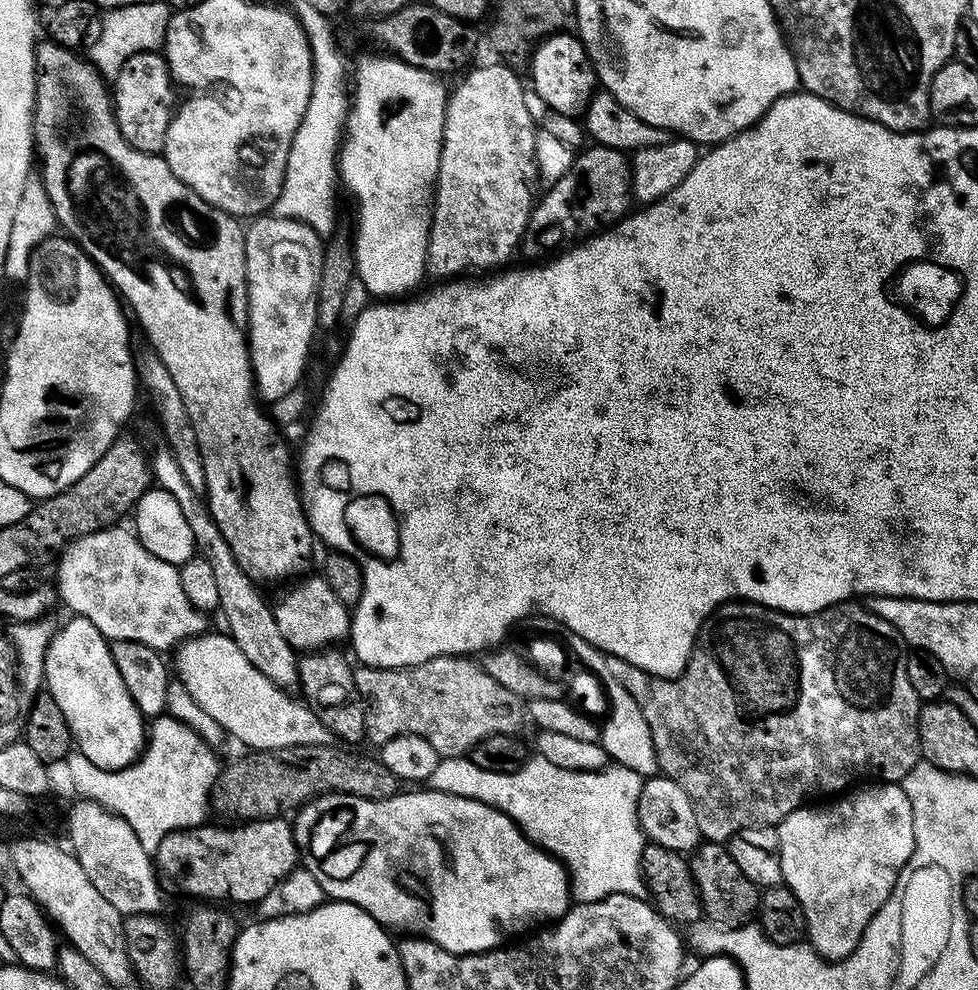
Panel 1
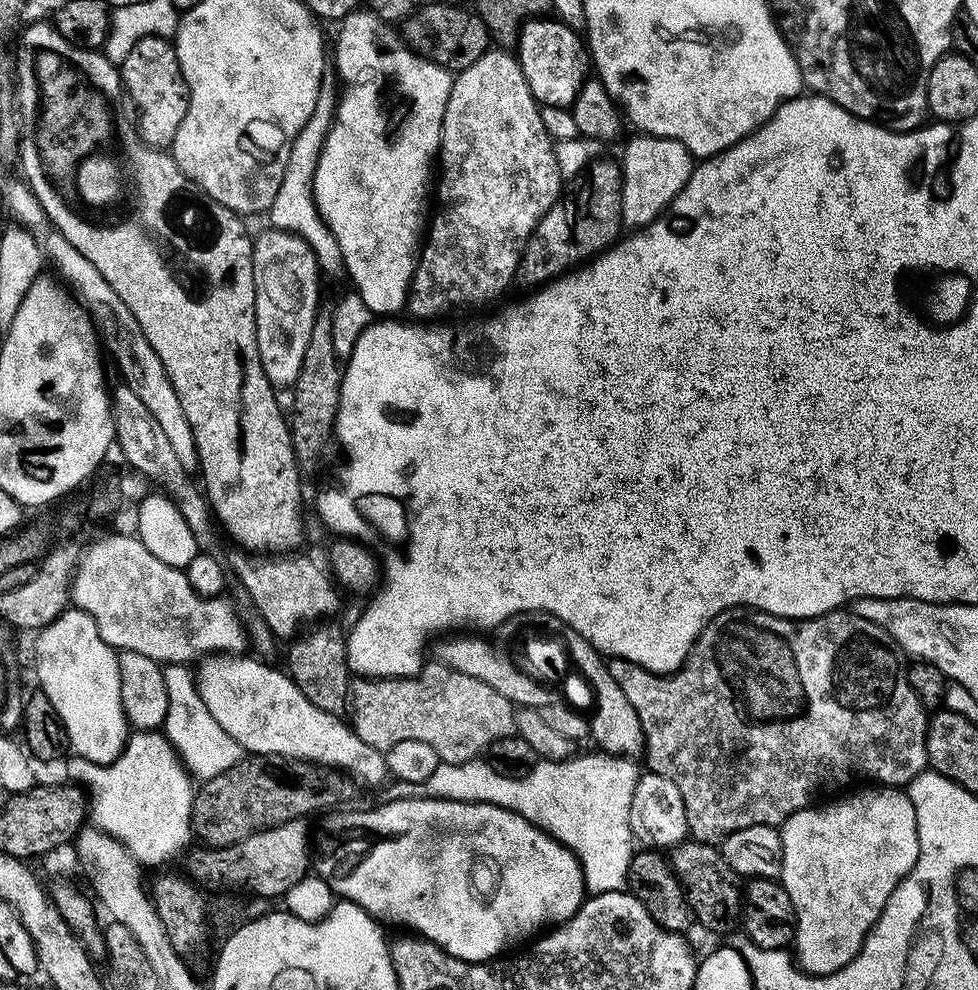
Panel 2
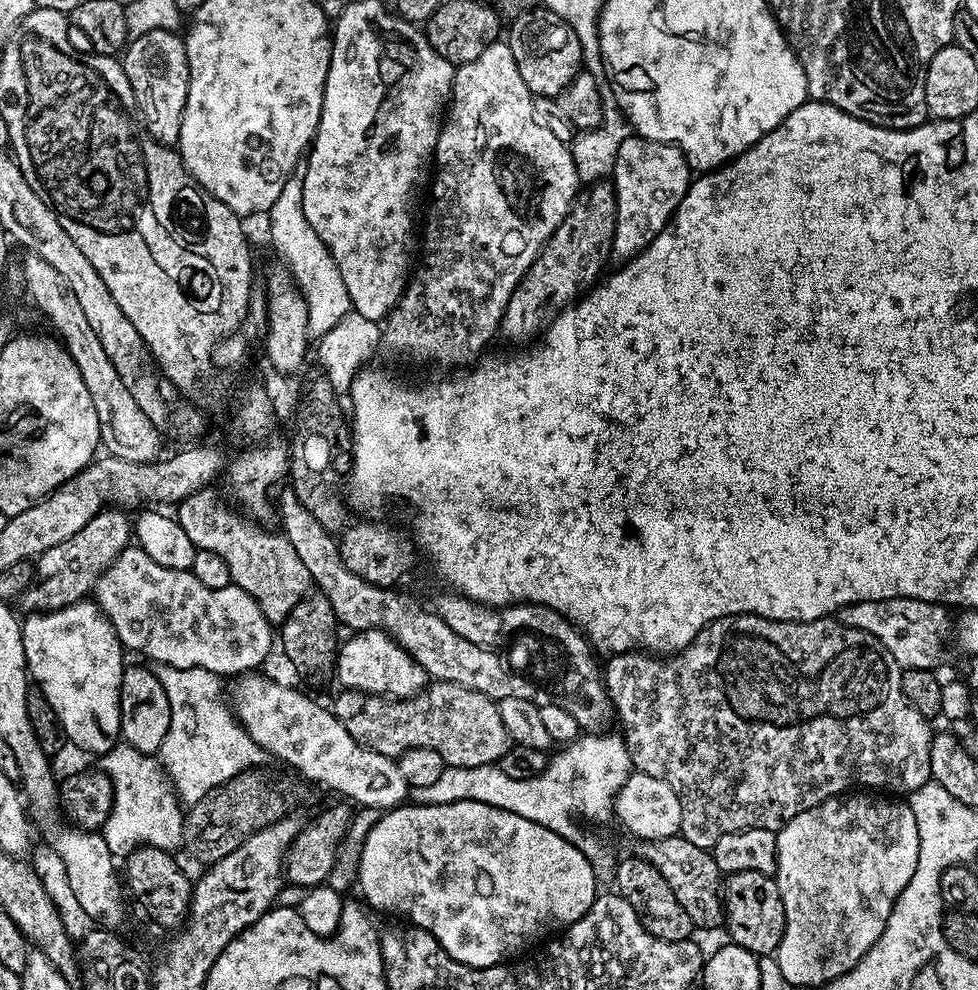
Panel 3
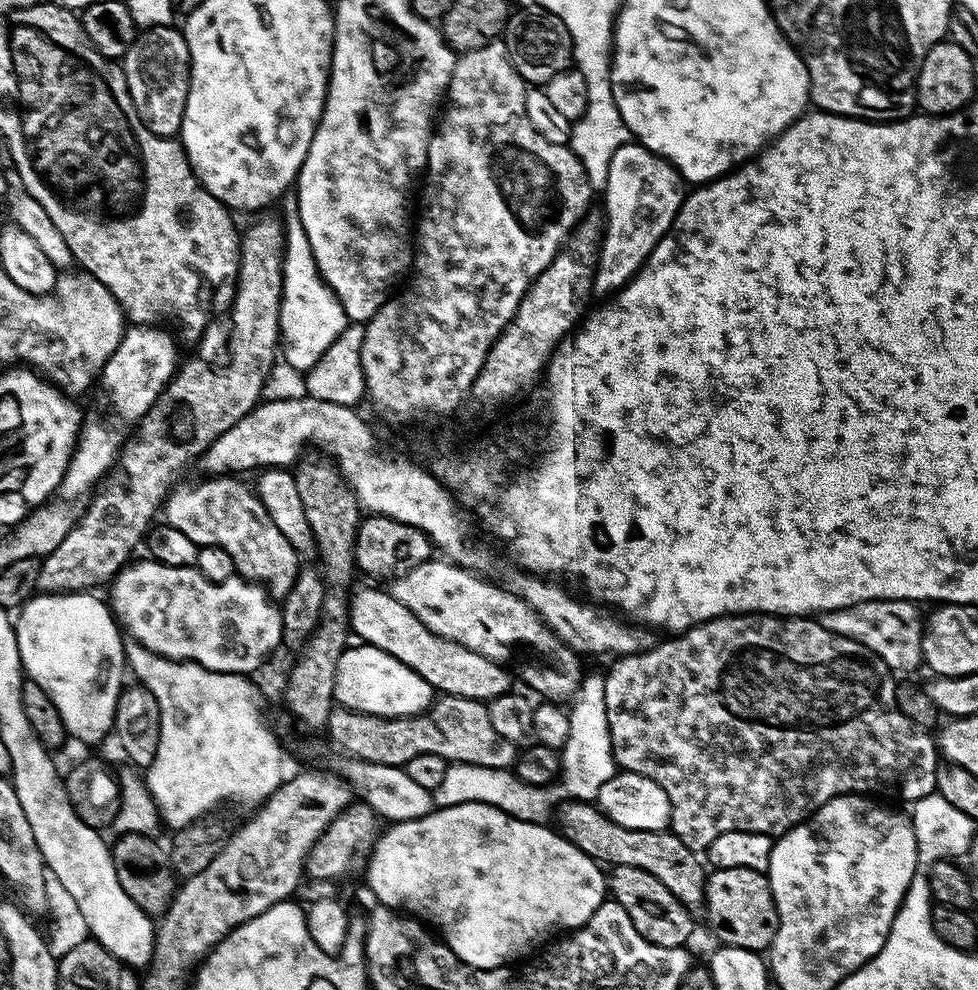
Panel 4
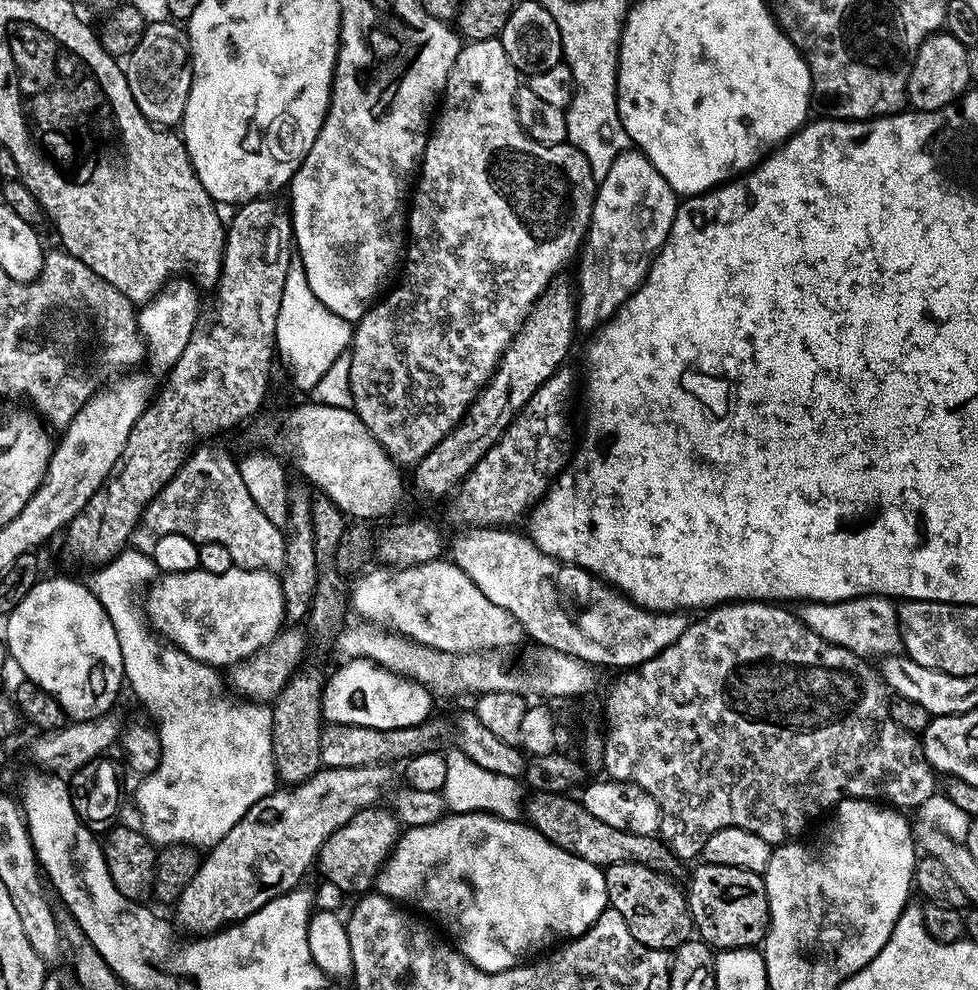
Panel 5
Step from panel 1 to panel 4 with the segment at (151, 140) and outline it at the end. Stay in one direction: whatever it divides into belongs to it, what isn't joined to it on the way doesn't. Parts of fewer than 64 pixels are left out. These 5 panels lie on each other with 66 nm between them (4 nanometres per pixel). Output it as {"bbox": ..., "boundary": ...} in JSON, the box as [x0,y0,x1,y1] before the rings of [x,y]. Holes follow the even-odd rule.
{"bbox":[122,27,188,137],"boundary":[[[179,27],[146,28],[137,35],[134,46],[122,61],[126,86],[136,114],[155,136],[175,137],[182,126],[188,101],[188,43]]]}

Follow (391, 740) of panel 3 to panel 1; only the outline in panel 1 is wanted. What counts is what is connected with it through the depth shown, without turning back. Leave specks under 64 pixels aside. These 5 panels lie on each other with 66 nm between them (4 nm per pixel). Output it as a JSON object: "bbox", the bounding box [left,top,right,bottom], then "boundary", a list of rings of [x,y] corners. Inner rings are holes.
{"bbox":[354,656,526,758],"boundary":[[[439,656],[405,668],[357,667],[354,682],[366,710],[365,737],[369,741],[372,739],[373,745],[379,746],[402,734],[418,734],[418,738],[426,738],[426,742],[430,742],[430,746],[434,746],[434,750],[438,750],[443,758],[471,753],[475,744],[494,734],[519,733],[520,723],[526,720],[526,708],[521,697],[510,694],[510,690],[494,682],[494,678],[490,678],[479,663],[472,662],[462,656]]]}

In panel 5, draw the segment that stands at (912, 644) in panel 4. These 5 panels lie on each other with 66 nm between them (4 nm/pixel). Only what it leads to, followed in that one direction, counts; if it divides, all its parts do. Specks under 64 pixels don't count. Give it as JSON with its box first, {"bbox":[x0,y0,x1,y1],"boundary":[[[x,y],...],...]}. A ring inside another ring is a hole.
{"bbox":[798,596,902,658],"boundary":[[[859,596],[853,600],[842,602],[818,602],[813,600],[805,603],[798,612],[798,619],[831,644],[842,646],[854,654],[865,658],[883,658],[899,653],[902,648],[900,634],[900,618],[898,608],[887,596]]]}

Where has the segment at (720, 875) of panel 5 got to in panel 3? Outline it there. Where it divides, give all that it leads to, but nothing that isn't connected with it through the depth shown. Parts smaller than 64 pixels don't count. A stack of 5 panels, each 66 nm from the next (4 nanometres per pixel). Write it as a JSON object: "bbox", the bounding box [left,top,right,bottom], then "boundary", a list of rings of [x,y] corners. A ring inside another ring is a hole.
{"bbox":[722,871,786,958],"boundary":[[[740,871],[731,873],[723,883],[722,899],[725,907],[724,928],[731,943],[750,950],[760,958],[775,953],[781,944],[786,928],[786,910],[778,892],[773,875],[760,871]]]}

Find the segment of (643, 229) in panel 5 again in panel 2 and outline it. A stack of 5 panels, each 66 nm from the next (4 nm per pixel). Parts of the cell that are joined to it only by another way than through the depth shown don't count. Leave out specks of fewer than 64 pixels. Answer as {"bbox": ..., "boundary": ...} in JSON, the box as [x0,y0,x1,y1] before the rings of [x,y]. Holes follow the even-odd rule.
{"bbox":[618,134,694,230],"boundary":[[[632,134],[624,144],[624,157],[619,157],[618,163],[622,170],[622,218],[624,224],[632,230],[645,228],[652,224],[659,216],[668,211],[670,202],[686,186],[694,167],[694,157],[682,142],[674,138],[662,138],[647,134]]]}

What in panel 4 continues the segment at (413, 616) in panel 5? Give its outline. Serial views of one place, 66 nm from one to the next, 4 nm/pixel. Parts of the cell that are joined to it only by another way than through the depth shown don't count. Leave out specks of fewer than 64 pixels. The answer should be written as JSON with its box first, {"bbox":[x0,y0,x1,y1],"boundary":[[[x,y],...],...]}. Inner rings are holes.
{"bbox":[390,558,584,705],"boundary":[[[431,558],[410,570],[404,577],[391,581],[390,591],[406,610],[410,610],[428,629],[450,642],[458,642],[491,660],[508,662],[515,644],[525,644],[540,654],[554,654],[555,666],[532,666],[517,670],[520,679],[538,692],[547,703],[567,705],[575,699],[584,679],[579,653],[563,645],[549,630],[539,614],[511,590],[499,588],[488,580],[479,580],[475,571],[461,568],[447,559]]]}

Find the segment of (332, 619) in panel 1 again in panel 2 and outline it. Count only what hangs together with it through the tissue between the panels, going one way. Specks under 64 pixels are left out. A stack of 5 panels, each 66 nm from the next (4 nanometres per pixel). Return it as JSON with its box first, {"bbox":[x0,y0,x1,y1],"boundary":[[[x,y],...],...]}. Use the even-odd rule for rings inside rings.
{"bbox":[232,550,340,638],"boundary":[[[236,550],[232,556],[232,568],[252,598],[256,606],[256,614],[271,629],[273,637],[276,638],[295,637],[305,626],[323,621],[325,618],[335,617],[332,615],[340,608],[340,598],[336,594],[338,588],[329,573],[324,568],[320,569],[310,557],[296,555],[300,554],[249,554],[244,550]]]}

